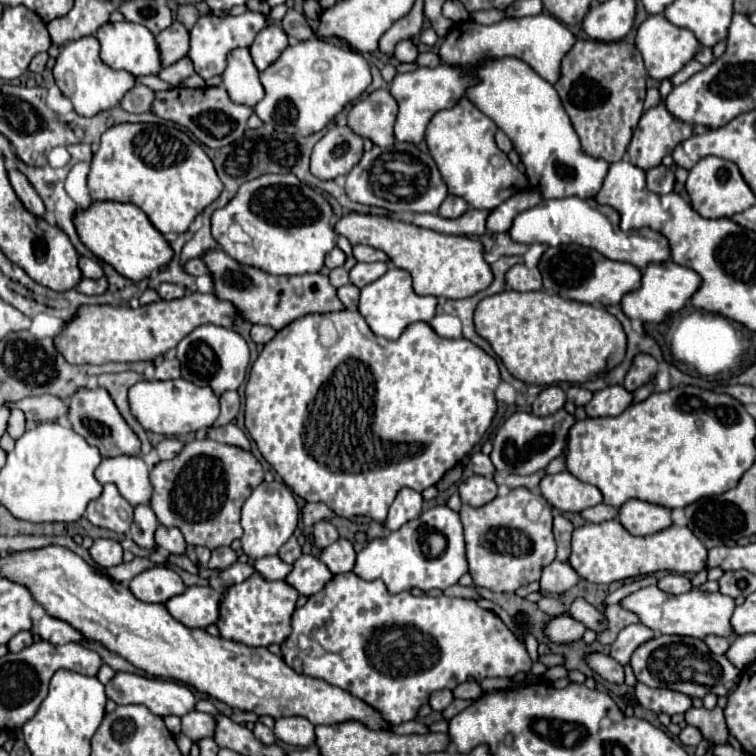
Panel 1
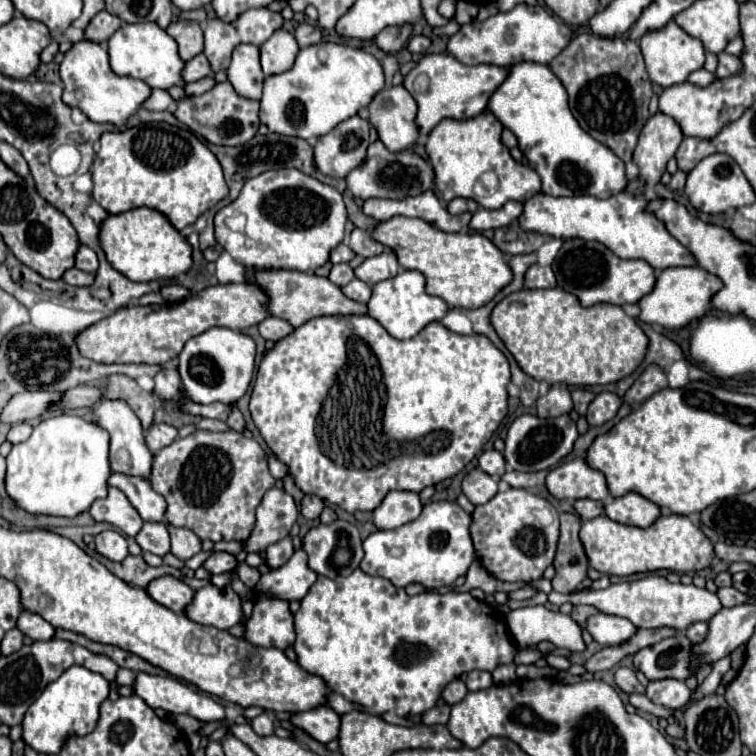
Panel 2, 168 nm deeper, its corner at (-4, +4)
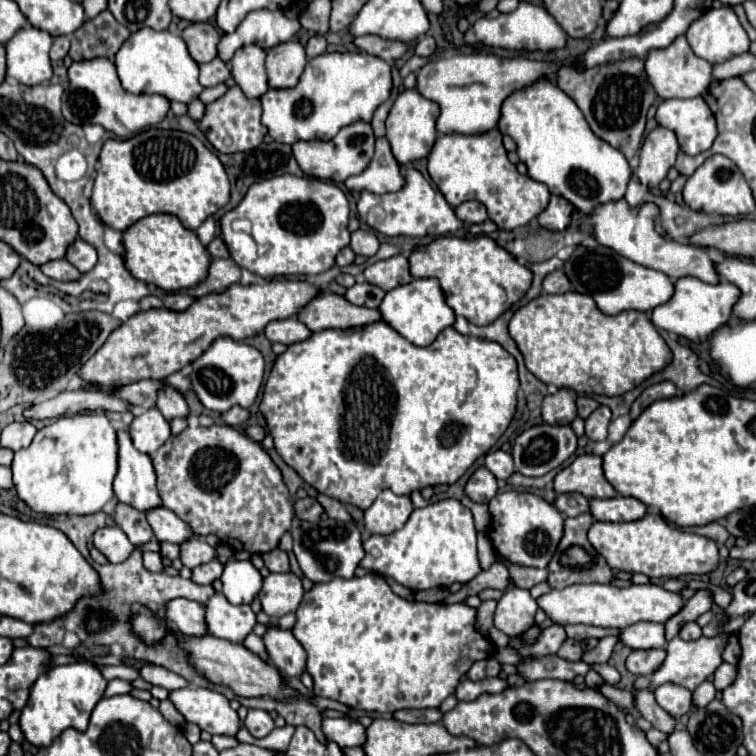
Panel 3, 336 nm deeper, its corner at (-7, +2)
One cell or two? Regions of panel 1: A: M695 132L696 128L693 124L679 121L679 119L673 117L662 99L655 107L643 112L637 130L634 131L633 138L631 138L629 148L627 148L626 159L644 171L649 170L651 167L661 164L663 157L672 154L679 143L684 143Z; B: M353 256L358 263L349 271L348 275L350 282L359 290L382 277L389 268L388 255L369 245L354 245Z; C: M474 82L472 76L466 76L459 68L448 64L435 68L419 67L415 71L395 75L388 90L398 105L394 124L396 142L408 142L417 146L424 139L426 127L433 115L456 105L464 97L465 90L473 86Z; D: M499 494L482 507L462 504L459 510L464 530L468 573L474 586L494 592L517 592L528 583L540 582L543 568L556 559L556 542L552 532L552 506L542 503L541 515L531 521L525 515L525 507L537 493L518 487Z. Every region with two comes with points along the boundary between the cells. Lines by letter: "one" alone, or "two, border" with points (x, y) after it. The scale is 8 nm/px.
A: one
B: two, border (358, 262), (381, 261), (388, 264)
C: one
D: one

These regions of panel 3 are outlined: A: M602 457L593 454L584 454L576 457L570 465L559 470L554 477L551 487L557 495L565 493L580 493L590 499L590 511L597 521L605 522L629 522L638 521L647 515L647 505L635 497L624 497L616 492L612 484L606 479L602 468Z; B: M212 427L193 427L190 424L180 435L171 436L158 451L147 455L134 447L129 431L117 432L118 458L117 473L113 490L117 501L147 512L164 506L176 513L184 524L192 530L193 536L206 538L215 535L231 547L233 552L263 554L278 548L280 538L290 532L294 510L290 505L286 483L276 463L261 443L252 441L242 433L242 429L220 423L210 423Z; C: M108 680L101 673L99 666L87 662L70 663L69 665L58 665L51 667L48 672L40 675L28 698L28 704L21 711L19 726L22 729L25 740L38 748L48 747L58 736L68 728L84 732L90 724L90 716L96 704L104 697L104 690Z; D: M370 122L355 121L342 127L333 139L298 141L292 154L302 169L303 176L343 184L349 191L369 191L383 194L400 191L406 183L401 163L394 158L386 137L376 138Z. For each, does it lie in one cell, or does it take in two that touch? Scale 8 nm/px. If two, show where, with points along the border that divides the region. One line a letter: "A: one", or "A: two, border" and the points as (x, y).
A: two, border (616, 493), (608, 498), (593, 498), (591, 500)
B: two, border (151, 455), (151, 463), (156, 475), (156, 490), (162, 505)
C: one
D: two, border (375, 139), (373, 153), (366, 166), (358, 174), (350, 175), (343, 183)

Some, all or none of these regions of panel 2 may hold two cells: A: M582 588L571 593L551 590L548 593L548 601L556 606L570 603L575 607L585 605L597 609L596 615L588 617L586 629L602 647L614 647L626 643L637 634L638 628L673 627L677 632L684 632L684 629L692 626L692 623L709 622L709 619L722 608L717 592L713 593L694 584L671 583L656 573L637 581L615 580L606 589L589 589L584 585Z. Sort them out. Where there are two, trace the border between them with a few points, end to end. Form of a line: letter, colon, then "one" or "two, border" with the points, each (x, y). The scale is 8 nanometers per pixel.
A: two, border (598, 612), (624, 616), (637, 628)

